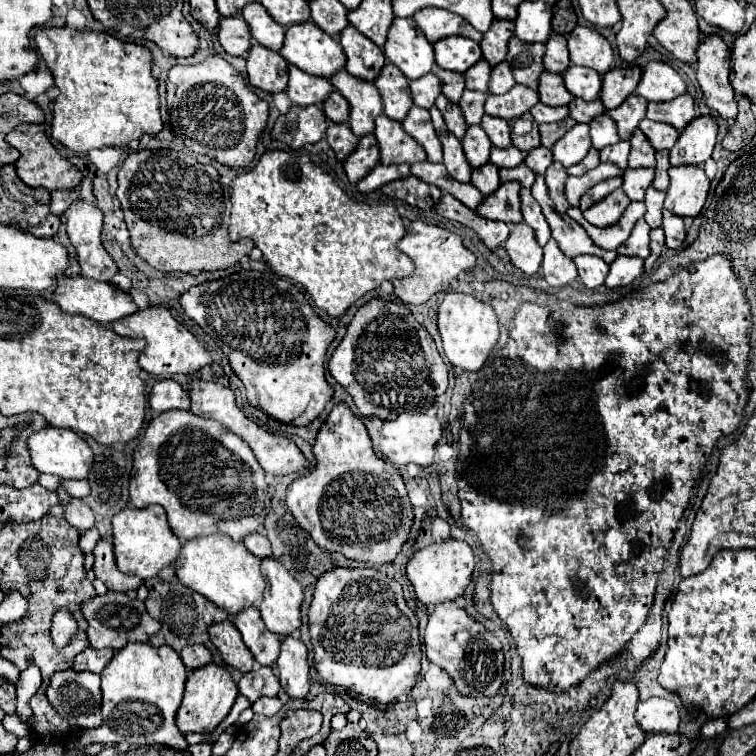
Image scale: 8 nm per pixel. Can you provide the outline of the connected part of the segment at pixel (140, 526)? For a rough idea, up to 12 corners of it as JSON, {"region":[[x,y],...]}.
{"region":[[163,506],[113,518],[117,566],[143,580],[183,548]]}

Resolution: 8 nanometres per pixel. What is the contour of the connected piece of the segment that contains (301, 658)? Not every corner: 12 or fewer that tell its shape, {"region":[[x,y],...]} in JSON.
{"region":[[281,642],[277,658],[283,690],[297,700],[309,694],[307,646]]}

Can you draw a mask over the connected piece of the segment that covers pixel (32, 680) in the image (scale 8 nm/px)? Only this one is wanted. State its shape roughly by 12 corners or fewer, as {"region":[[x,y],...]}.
{"region":[[37,666],[23,670],[17,688],[17,714],[31,724],[27,702],[41,686]]}

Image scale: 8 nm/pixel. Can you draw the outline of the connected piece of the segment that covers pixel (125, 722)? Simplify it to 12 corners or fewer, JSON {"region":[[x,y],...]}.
{"region":[[127,644],[101,672],[91,742],[185,750],[187,668],[169,646]]}

